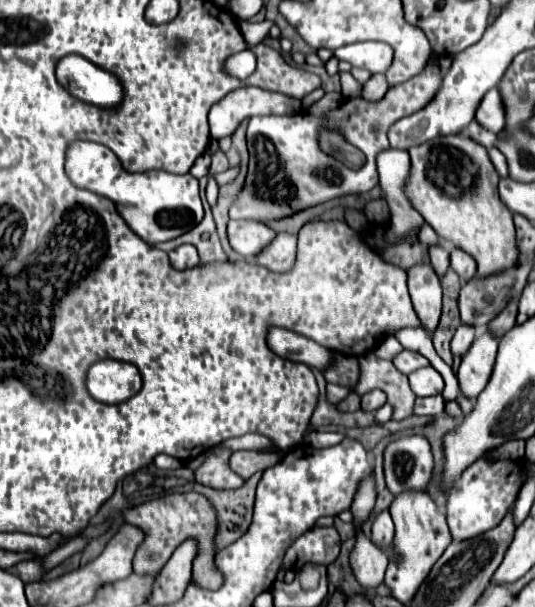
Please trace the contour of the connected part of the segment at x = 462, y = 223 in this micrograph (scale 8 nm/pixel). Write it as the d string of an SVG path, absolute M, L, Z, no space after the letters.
M464 133L438 137L408 149L412 173L408 195L424 221L446 241L470 251L478 263L478 275L486 277L518 263L512 213L498 197L498 173L486 147Z

